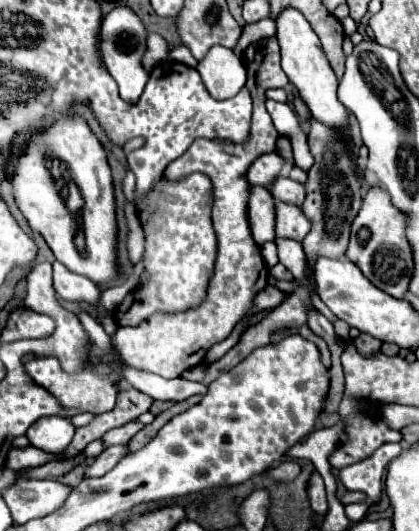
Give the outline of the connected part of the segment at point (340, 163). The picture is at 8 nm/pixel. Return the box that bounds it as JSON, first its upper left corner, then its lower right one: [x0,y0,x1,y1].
[302,119,362,267]

